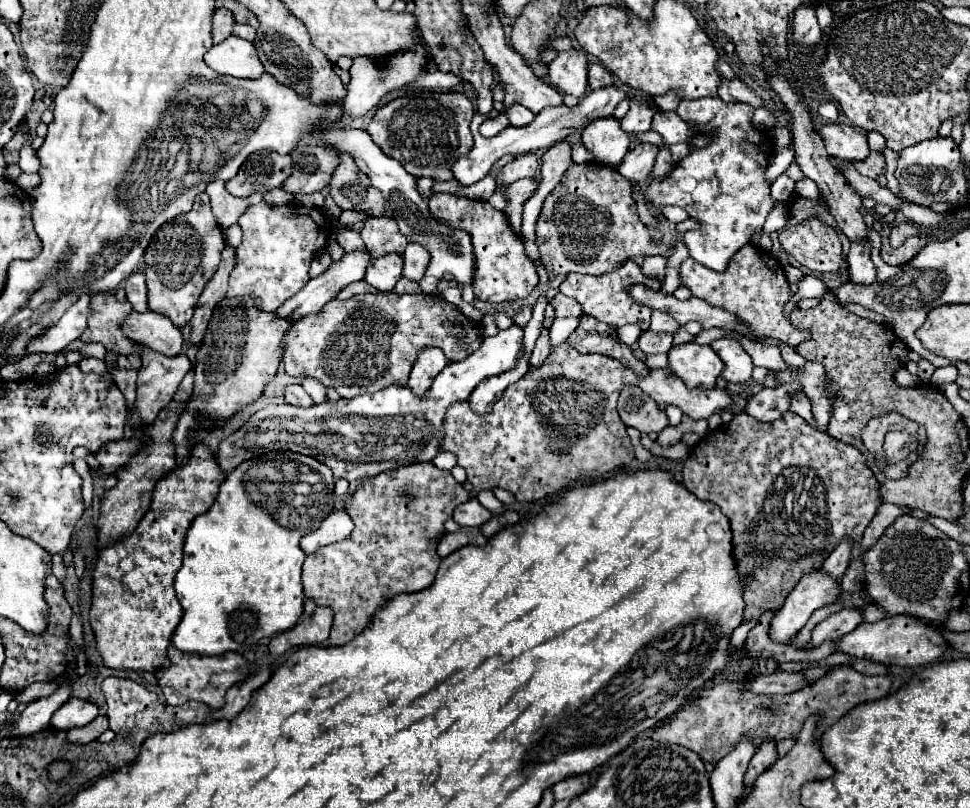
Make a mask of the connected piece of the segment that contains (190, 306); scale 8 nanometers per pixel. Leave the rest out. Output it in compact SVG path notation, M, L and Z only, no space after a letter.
M201 193L193 209L173 221L165 223L151 239L143 259L147 277L147 297L149 309L161 313L173 321L175 327L183 327L193 319L199 295L209 281L209 275L217 271L221 249L225 247L223 233L211 213L207 193Z

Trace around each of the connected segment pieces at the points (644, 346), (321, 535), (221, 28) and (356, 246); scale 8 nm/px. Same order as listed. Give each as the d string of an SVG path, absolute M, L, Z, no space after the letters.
M643 331L639 337L639 347L645 355L649 353L667 353L671 349L673 335L671 333L655 333L655 331Z
M335 510L327 517L327 521L323 521L323 525L317 531L301 539L301 549L305 553L313 553L323 545L349 537L351 531L353 531L353 519L345 513L345 510Z
M215 9L213 17L211 17L211 35L213 35L213 43L221 43L225 41L231 33L233 33L233 15L229 13L229 9Z
M343 229L337 235L337 241L345 249L345 253L353 253L353 251L359 251L359 249L365 247L365 243L363 243L363 239L361 239L357 229Z

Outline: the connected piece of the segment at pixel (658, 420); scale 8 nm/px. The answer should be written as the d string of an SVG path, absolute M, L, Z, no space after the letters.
M625 385L621 389L619 401L617 401L619 417L625 425L639 429L641 433L659 433L669 425L669 419L665 411L659 409L659 405L647 397L645 391L641 391L635 385Z

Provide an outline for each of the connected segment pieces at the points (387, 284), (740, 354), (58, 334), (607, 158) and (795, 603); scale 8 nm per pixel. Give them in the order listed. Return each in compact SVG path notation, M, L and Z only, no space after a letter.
M389 253L379 259L371 259L367 265L365 281L381 291L391 291L399 281L403 271L403 257L397 253Z
M717 339L711 343L715 353L721 357L725 363L725 369L721 371L721 377L729 383L743 383L751 377L753 371L753 361L749 353L739 345L737 339Z
M81 295L75 305L71 305L61 321L47 329L37 341L29 343L29 353L55 353L65 349L71 341L77 341L81 333L87 329L87 321L91 315L91 297Z
M603 117L589 123L583 129L581 139L595 163L605 167L617 167L629 151L629 135L613 117Z
M809 573L797 583L797 589L787 595L781 609L775 611L769 637L775 643L787 643L811 617L811 613L839 595L839 583L825 573Z

